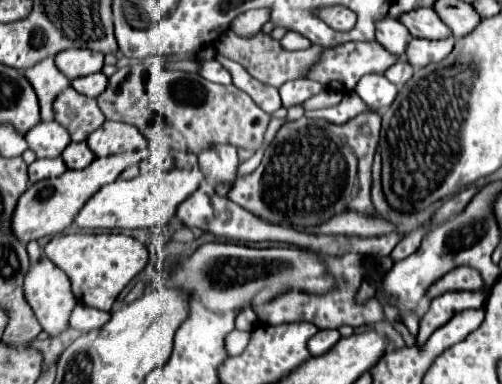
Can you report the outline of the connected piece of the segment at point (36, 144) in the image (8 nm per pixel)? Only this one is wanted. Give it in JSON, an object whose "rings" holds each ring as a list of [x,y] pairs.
{"rings":[[[41,121],[39,125],[35,125],[27,135],[25,135],[29,149],[35,151],[37,157],[61,157],[61,151],[65,151],[69,139],[69,133],[65,131],[65,127],[61,127],[57,121],[45,123]]]}

